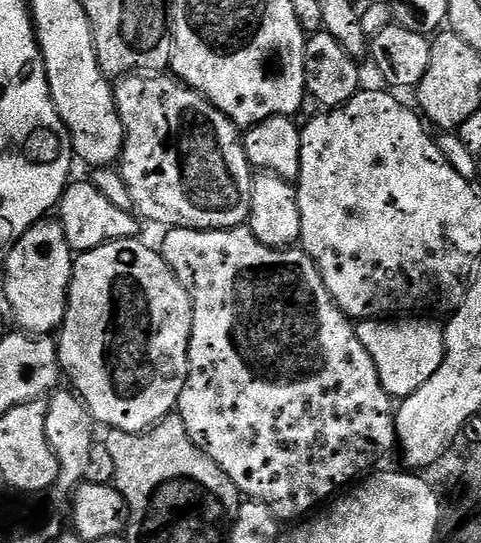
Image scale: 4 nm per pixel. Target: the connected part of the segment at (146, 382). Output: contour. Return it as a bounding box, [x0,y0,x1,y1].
[57,239,192,432]

